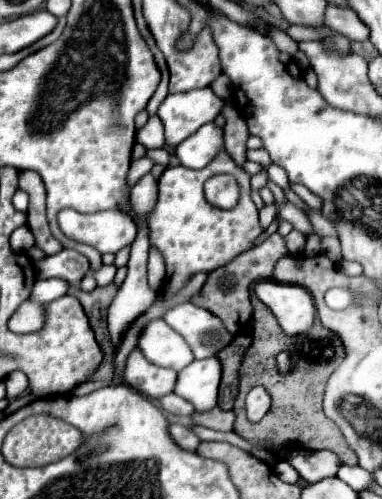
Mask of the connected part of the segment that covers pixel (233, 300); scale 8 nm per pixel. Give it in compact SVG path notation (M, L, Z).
M272 233L262 245L252 247L248 251L244 251L240 257L232 259L228 265L214 269L214 273L208 275L208 281L204 283L202 291L198 295L194 295L190 301L198 307L208 309L210 313L214 313L216 317L222 319L224 327L228 329L228 333L238 333L238 329L246 323L246 315L252 313L252 305L250 305L250 297L248 297L248 289L250 283L256 279L270 279L272 269L276 265L276 261L286 253L284 247L284 237L280 237L278 233Z

